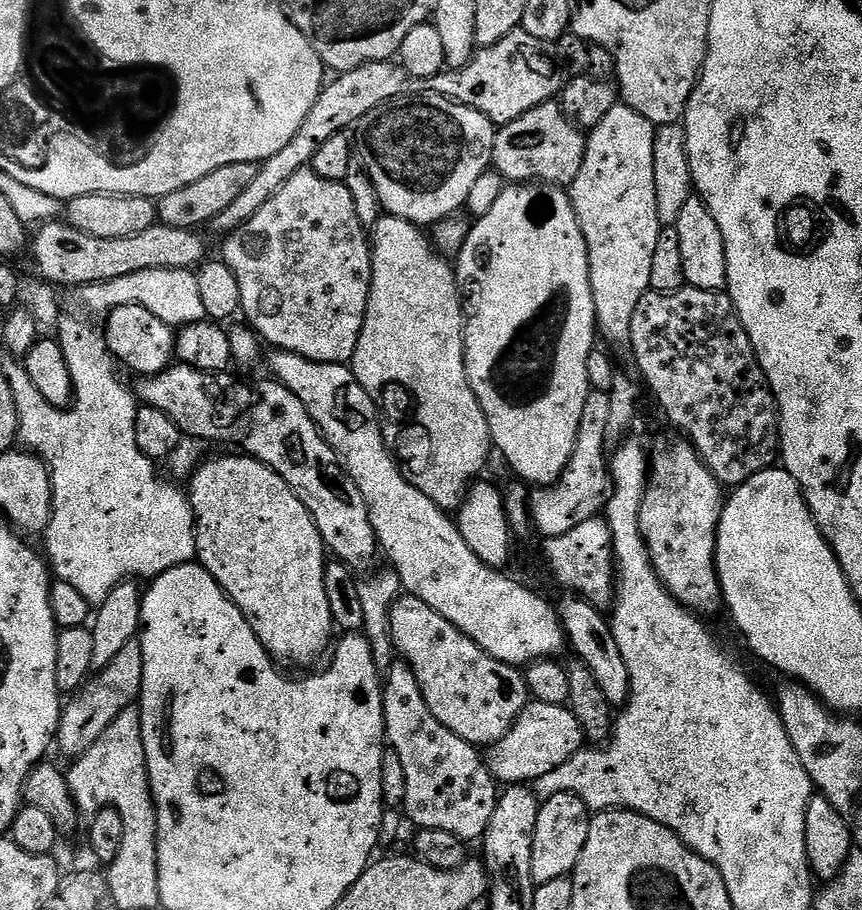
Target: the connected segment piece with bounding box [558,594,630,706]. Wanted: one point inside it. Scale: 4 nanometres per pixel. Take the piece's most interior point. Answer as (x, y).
(590, 633)

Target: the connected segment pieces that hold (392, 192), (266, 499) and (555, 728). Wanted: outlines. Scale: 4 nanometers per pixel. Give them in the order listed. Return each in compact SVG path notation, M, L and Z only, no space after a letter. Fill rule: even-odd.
M429 94L391 100L370 110L358 131L358 160L372 179L381 209L417 226L435 226L467 205L474 182L489 171L498 128L470 106Z
M247 454L239 455L216 456L206 461L193 474L192 485L186 488L196 519L196 560L250 622L250 630L254 630L273 661L308 664L327 650L328 639L334 633L324 581L324 539L318 534L318 526L314 526L310 510L302 506L294 490L274 469Z
M532 700L518 714L512 729L496 744L491 745L486 752L486 763L489 772L504 786L524 786L542 778L542 774L550 774L550 770L558 770L562 762L566 762L576 752L585 747L586 737L584 729L580 727L578 718L574 718L571 708L559 704L550 706L541 700Z

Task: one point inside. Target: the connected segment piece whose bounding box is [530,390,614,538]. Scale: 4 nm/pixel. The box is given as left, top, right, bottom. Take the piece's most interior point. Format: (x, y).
(579, 495)

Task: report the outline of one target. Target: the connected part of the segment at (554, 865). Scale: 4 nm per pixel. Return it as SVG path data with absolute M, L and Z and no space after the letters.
M563 792L541 803L538 826L532 835L534 855L530 858L530 874L536 885L554 882L554 878L571 877L582 846L586 846L586 834L590 834L590 813L582 798L572 792Z

